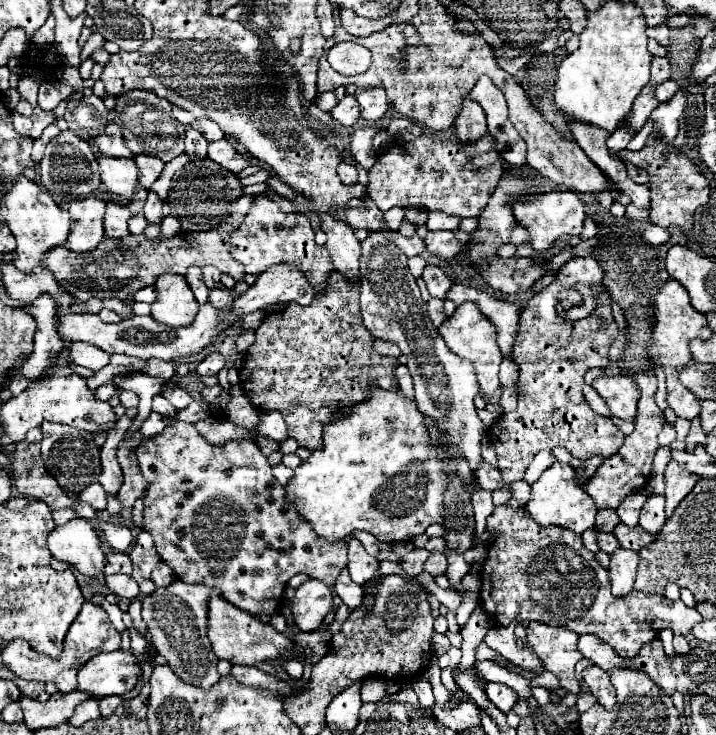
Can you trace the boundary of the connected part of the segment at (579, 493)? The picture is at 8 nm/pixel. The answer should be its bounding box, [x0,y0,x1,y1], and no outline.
[526,464,596,534]

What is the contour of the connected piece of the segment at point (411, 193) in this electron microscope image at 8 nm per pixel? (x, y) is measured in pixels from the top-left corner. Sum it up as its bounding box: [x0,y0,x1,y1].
[368,132,502,218]

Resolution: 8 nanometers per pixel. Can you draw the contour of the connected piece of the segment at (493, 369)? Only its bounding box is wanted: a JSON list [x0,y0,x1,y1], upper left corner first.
[438,302,502,396]

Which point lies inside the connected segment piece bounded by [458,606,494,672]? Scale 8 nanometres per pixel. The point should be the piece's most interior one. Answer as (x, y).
(473, 633)

